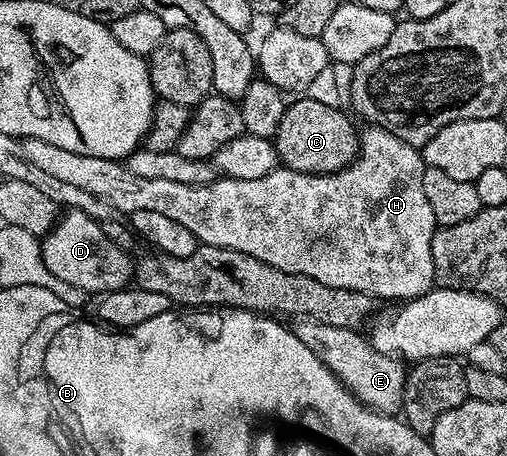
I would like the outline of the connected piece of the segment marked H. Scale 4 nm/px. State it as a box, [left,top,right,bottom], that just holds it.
[20,127,439,302]

